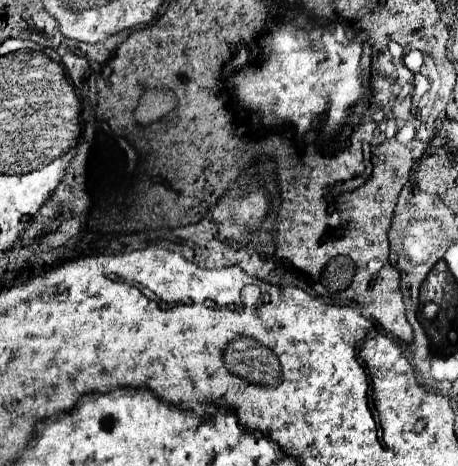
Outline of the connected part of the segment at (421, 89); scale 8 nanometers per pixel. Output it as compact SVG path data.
M417 73L414 76L414 89L411 93L412 95L412 110L413 110L413 117L416 117L419 120L419 117L415 115L415 109L417 109L417 103L419 103L419 99L429 91L429 87L431 87L431 81L427 79L424 75L421 75L421 73Z

